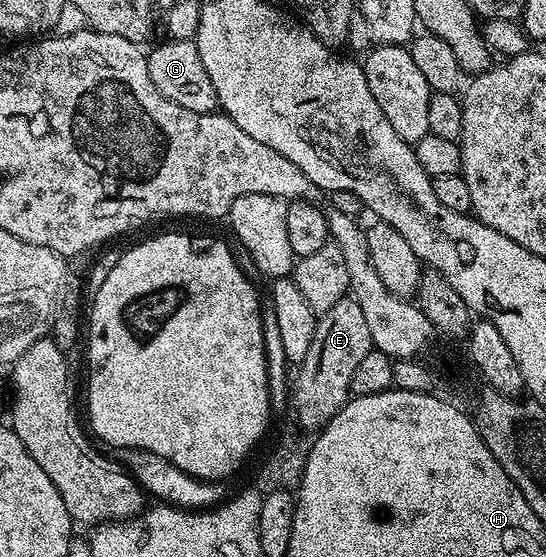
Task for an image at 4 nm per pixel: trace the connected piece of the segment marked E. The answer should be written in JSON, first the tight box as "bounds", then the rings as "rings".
{"bounds":[291,299,372,431],"rings":[[[354,299],[338,301],[334,307],[329,307],[329,311],[321,314],[315,323],[309,355],[305,355],[303,364],[298,366],[295,390],[291,393],[291,405],[295,408],[294,420],[300,430],[318,431],[325,428],[347,406],[352,396],[353,371],[357,371],[361,359],[365,359],[372,348],[365,314],[361,312],[361,307],[357,307]]]}

